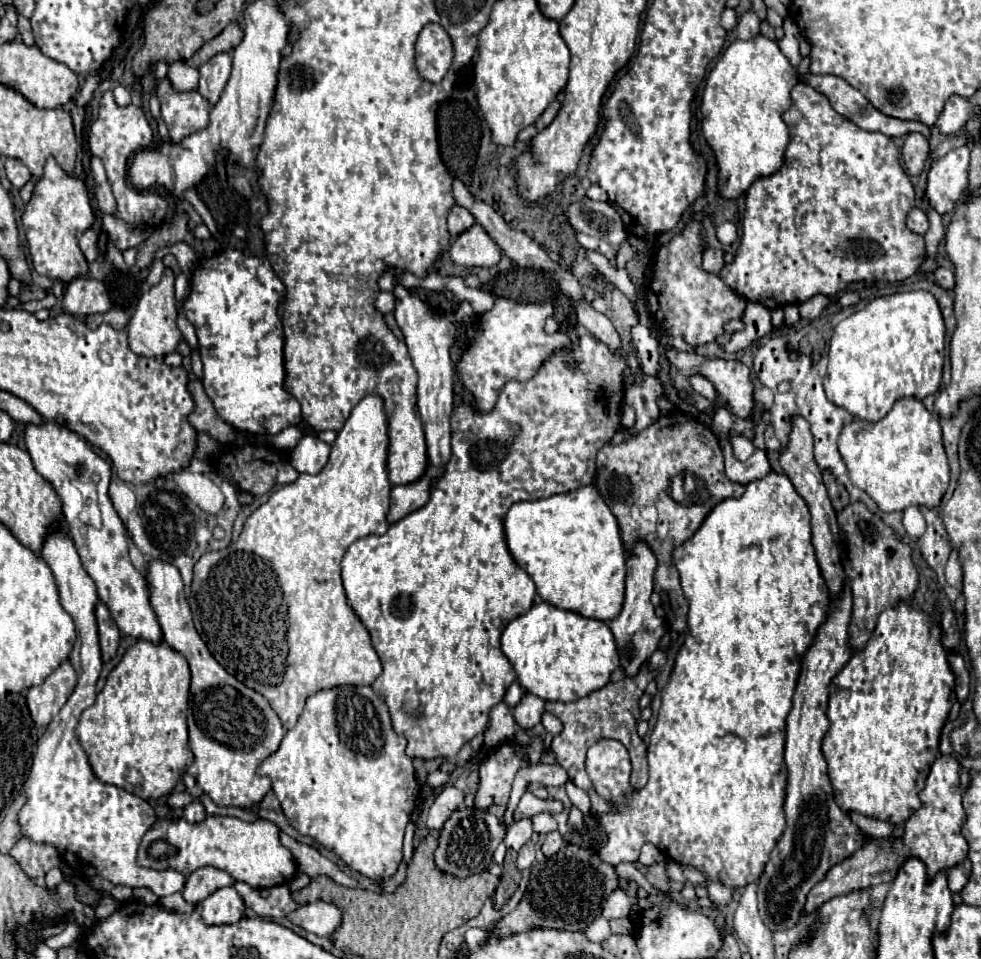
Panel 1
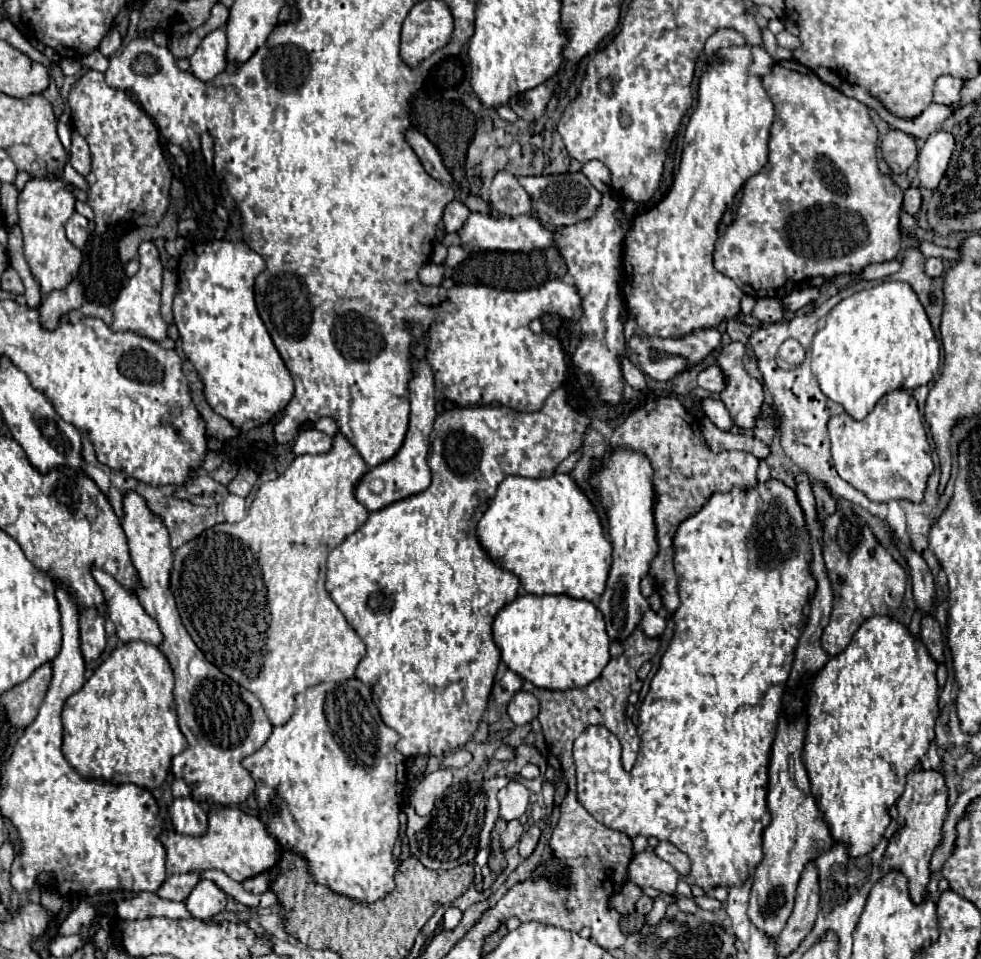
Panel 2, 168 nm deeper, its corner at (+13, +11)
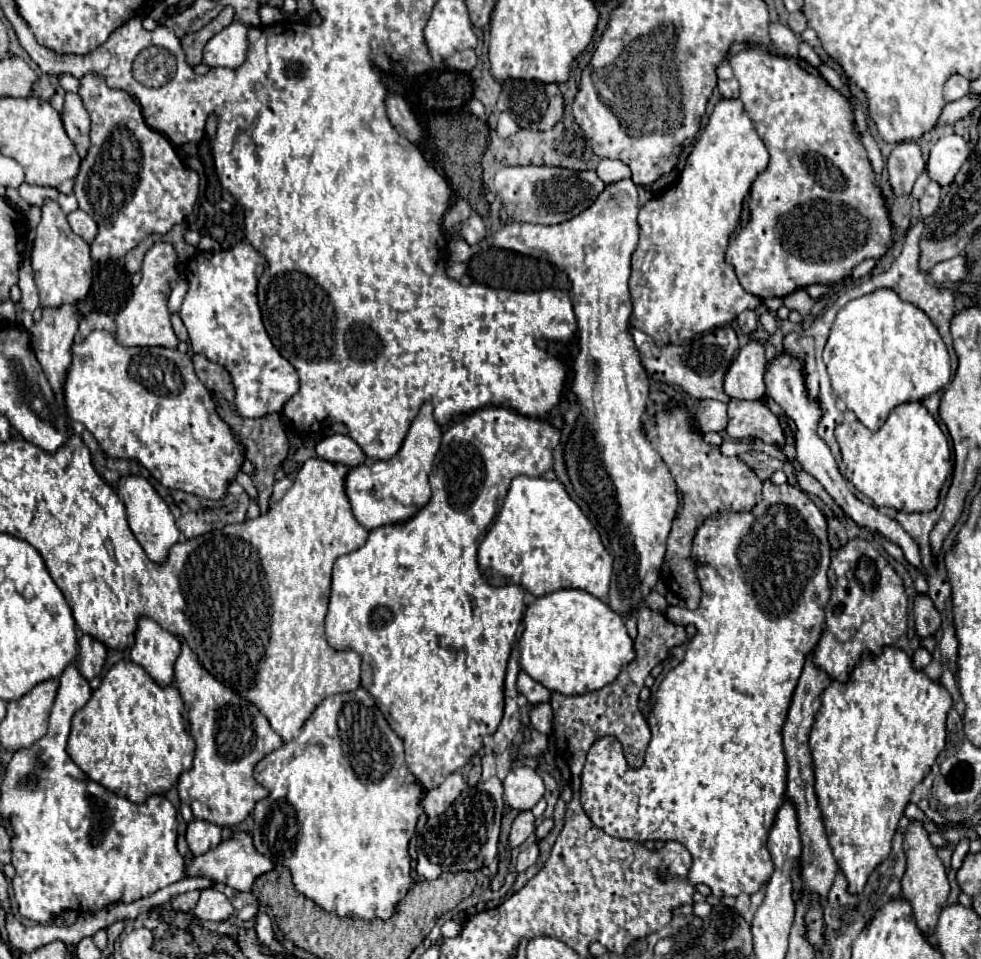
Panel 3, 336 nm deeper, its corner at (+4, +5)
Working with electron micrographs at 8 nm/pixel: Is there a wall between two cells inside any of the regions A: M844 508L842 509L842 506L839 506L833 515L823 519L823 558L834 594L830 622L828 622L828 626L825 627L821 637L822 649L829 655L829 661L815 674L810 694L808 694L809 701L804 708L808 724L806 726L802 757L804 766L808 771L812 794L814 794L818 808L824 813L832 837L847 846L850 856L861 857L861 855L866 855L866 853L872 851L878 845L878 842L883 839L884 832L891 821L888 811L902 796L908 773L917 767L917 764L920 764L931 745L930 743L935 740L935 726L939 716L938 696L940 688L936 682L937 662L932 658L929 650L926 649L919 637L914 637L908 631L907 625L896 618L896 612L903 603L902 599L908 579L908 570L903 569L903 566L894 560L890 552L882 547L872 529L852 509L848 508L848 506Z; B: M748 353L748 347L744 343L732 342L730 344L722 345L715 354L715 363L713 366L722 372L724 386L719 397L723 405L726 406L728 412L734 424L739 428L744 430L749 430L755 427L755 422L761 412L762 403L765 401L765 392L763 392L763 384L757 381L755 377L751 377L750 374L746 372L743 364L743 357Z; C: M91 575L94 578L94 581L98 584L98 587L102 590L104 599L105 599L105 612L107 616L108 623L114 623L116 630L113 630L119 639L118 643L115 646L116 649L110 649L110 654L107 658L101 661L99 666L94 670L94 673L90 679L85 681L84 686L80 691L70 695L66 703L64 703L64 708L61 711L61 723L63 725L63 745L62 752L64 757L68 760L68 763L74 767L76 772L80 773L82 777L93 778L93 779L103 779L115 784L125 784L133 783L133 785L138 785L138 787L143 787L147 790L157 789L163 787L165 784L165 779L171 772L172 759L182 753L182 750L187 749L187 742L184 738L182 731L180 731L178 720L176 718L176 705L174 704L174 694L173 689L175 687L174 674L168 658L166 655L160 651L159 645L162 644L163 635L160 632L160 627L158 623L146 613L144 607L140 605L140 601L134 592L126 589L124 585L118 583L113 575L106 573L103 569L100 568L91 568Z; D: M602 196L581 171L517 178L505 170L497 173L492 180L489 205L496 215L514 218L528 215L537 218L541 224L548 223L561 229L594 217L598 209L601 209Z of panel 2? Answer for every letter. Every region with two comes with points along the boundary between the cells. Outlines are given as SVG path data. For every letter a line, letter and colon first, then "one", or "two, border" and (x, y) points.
A: two, border (895, 616), (873, 614), (853, 633), (847, 645), (829, 658)
B: one
C: two, border (118, 643), (121, 641), (144, 640), (158, 646)
D: two, border (519, 178), (518, 182), (531, 198), (532, 207), (537, 217)

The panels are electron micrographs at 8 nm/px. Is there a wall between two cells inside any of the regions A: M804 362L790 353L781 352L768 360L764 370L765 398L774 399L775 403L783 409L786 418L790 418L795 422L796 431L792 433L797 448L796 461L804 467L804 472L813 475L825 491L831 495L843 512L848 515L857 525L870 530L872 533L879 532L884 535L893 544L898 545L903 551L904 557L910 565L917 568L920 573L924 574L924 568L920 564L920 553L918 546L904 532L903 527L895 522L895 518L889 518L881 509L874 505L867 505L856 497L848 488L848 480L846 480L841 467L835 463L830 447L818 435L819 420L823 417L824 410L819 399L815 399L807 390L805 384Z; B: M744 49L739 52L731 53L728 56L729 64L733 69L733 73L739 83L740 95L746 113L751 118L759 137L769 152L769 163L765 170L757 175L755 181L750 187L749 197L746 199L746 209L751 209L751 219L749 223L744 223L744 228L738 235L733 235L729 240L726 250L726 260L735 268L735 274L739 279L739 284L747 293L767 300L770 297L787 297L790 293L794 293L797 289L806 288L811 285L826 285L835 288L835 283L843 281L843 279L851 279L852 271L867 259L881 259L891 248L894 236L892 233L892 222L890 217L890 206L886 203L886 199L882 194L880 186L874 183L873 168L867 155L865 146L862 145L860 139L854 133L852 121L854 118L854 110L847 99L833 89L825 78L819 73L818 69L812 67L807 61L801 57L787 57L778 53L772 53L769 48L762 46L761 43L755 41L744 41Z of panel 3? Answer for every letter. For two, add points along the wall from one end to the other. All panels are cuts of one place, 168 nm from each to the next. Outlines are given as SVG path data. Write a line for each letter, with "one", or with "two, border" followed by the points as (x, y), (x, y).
A: one
B: one

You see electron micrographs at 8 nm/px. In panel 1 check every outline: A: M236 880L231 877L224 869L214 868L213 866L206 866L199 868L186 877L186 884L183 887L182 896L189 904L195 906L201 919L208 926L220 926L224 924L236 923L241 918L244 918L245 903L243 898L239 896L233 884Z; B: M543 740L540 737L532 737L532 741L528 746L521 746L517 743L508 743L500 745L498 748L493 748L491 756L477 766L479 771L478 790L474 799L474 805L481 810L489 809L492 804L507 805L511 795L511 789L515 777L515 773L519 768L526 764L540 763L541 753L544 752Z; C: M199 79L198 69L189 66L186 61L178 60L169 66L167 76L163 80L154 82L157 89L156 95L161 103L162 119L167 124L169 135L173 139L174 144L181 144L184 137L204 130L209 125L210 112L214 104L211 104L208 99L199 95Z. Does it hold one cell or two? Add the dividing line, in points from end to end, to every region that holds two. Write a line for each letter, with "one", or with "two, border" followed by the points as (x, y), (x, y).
A: two, border (232, 886), (225, 885), (219, 887), (205, 897), (197, 907)
B: one
C: two, border (166, 76), (176, 90), (197, 90)

